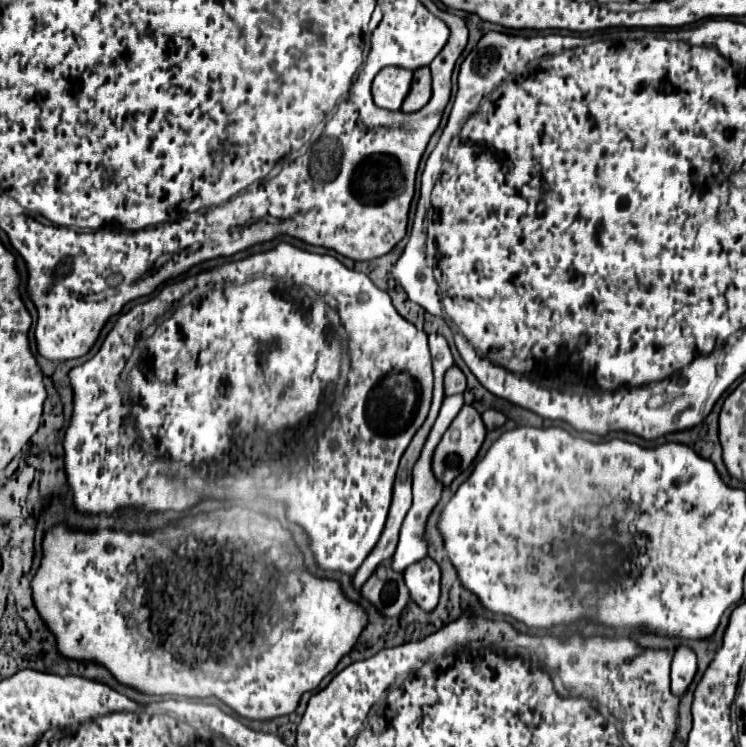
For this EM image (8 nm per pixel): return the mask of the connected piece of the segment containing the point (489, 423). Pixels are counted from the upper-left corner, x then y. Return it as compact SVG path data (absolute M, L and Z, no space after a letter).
M485 410L483 412L483 422L485 422L487 430L493 430L493 428L505 424L505 416L499 410Z

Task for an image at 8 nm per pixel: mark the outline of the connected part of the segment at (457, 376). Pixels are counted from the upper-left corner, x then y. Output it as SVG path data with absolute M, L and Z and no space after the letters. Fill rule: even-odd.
M451 366L451 372L445 374L445 396L461 394L465 392L465 386L465 374L457 366Z

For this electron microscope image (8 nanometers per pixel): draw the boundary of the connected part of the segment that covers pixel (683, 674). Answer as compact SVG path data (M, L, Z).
M687 646L677 648L671 662L671 692L675 696L683 696L687 686L693 682L695 672L697 672L697 658L693 650L689 650Z

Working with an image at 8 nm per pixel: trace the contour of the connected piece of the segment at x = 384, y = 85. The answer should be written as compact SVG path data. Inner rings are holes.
M383 68L383 72L379 72L379 76L375 76L373 80L373 102L379 108L397 112L409 94L411 80L413 80L411 70Z

